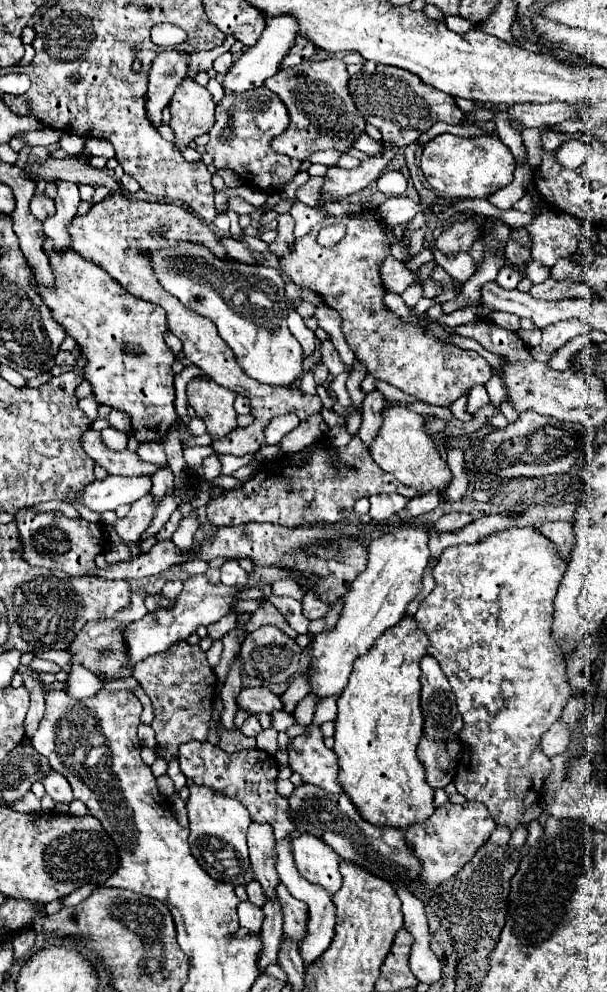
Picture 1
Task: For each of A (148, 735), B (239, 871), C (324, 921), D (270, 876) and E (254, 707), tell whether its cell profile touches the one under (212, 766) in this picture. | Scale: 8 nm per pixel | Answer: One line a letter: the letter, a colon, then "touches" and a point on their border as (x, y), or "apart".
A: apart
B: touches (227, 796)
C: touches (283, 838)
D: touches (268, 824)
E: apart

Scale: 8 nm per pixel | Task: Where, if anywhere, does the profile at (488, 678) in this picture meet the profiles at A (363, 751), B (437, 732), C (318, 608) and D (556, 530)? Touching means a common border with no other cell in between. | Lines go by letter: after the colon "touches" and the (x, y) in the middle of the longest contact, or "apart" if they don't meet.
A: touches (424, 632)
B: touches (451, 689)
C: apart
D: touches (552, 542)

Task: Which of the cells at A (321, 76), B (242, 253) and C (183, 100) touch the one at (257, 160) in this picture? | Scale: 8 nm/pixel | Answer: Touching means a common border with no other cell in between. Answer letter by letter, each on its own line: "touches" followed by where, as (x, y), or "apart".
A: touches (284, 129)
B: apart
C: touches (214, 121)

